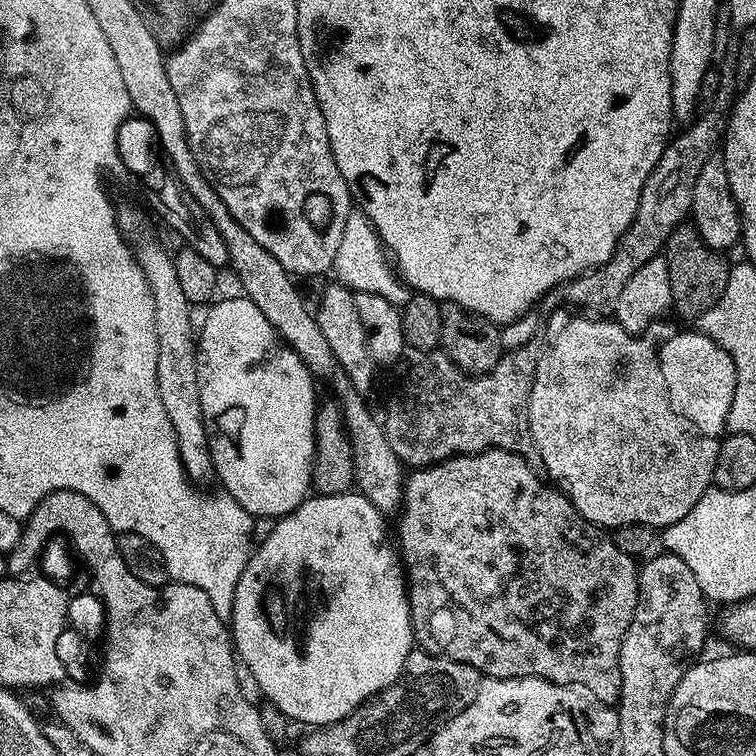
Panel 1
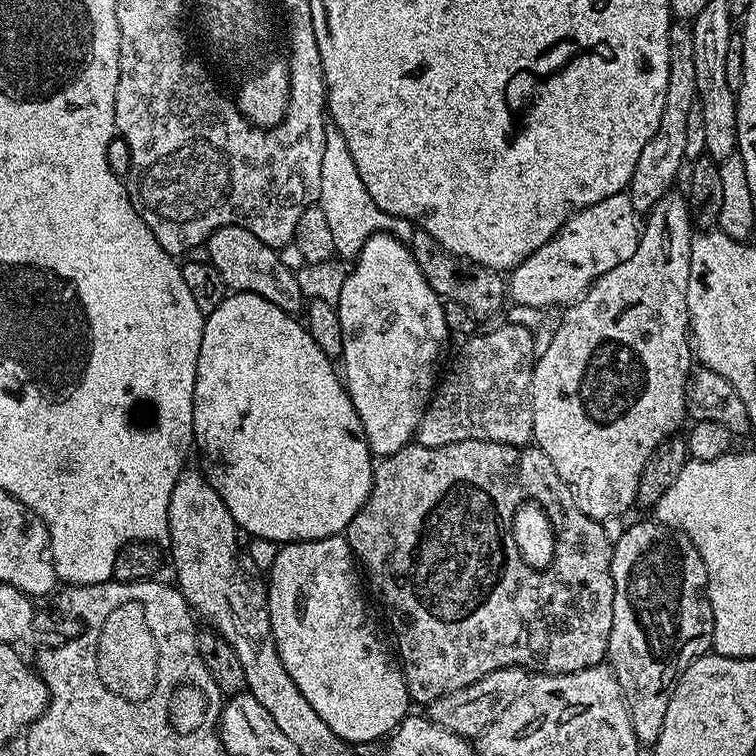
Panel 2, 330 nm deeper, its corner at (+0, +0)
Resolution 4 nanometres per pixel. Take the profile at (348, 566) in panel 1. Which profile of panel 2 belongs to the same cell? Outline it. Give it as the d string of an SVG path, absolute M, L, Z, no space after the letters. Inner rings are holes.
M343 535L321 540L305 538L296 544L283 545L274 558L274 566L266 572L270 630L278 646L278 658L282 658L286 674L294 678L294 686L314 706L318 718L352 746L368 744L379 736L387 737L410 712L404 670L394 659L389 641L384 641L375 622L368 620L368 604L360 580L362 584L358 561Z

